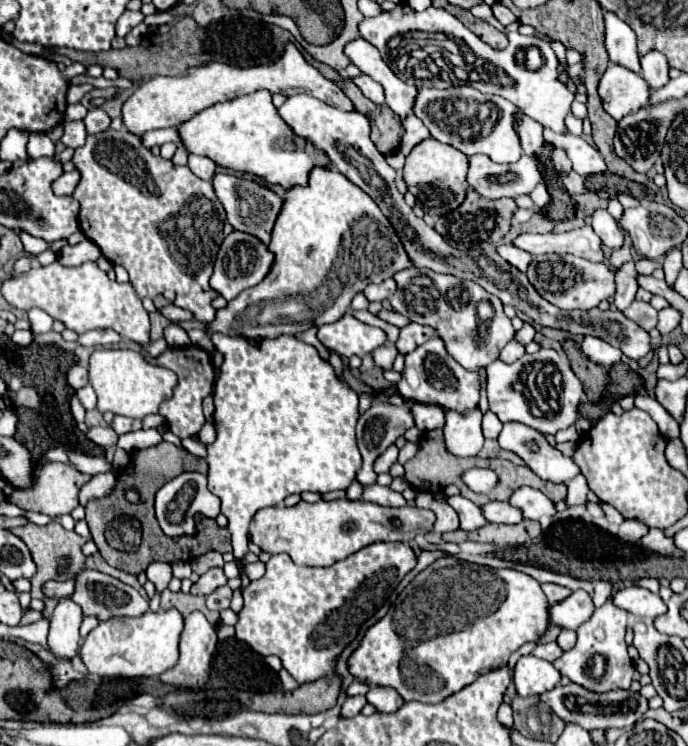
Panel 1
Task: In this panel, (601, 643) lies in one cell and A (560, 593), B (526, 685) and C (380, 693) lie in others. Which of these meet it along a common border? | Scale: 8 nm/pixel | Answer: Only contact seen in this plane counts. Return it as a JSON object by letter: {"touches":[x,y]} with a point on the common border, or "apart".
{"A":"apart","B":{"touches":[556,669]},"C":"apart"}

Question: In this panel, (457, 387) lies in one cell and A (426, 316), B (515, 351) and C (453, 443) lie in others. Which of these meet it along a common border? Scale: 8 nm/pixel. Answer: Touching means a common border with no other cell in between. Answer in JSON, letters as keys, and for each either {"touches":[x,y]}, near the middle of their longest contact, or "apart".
{"A":{"touches":[453,357]},"B":"apart","C":{"touches":[461,412]}}

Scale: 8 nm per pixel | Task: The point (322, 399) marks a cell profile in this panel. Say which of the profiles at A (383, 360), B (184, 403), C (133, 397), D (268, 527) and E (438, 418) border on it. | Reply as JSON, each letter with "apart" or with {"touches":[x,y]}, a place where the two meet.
{"A":"apart","B":{"touches":[214,382]},"C":"apart","D":{"touches":[261,509]},"E":"apart"}

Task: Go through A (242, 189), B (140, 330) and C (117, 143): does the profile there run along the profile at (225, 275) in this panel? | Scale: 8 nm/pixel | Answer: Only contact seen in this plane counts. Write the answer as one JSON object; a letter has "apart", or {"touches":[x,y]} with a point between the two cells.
{"A":{"touches":[252,235]},"B":"apart","C":{"touches":[214,263]}}

